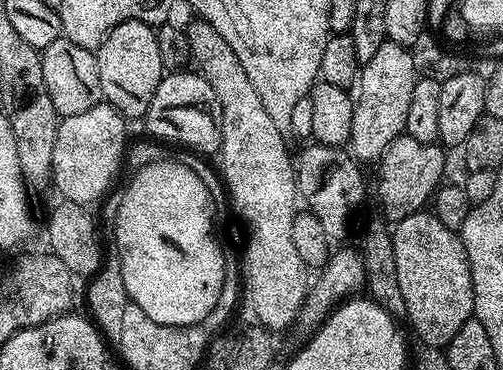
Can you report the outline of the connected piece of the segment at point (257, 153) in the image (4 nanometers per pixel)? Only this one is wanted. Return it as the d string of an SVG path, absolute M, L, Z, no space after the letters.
M203 19L185 24L190 46L190 58L208 85L216 93L222 110L222 149L220 175L228 192L229 202L246 222L250 240L246 252L240 255L240 295L254 314L259 328L279 333L294 323L294 318L308 303L308 268L300 261L300 253L292 241L292 221L296 214L296 163L292 151L286 148L283 128L268 117L260 93L252 89L244 65L232 53L232 45Z

